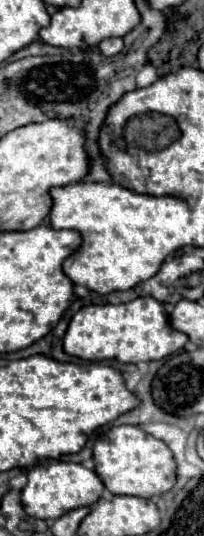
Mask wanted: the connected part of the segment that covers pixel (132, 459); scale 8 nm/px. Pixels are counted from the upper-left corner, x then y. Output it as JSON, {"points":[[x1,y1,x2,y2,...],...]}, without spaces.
{"points":[[136,425,110,427,102,437,98,437,94,443,94,463,104,487,114,495,152,499,168,493,176,485,174,453,164,441,148,435]]}

